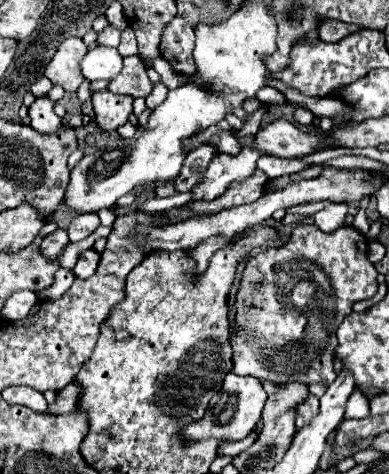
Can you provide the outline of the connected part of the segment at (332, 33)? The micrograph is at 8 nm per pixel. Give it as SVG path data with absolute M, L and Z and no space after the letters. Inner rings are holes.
M322 18L318 22L318 36L322 40L342 40L344 36L348 36L350 32L358 32L362 28L354 26L354 24L346 24L346 22L340 22L340 20L332 20L332 18Z

